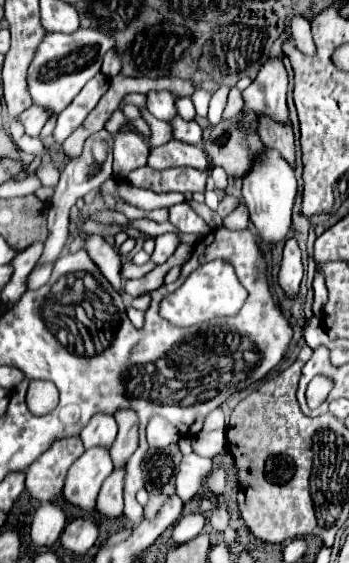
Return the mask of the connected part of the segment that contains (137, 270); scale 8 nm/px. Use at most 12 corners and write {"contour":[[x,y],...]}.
{"contour":[[153,261],[145,265],[126,263],[121,269],[123,285],[126,280],[136,279],[153,271]]}

